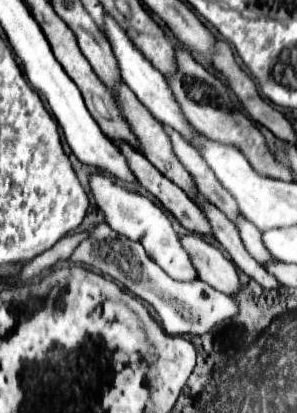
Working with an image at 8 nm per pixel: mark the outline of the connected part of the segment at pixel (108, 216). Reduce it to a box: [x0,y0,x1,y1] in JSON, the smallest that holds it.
[91,172,197,282]

